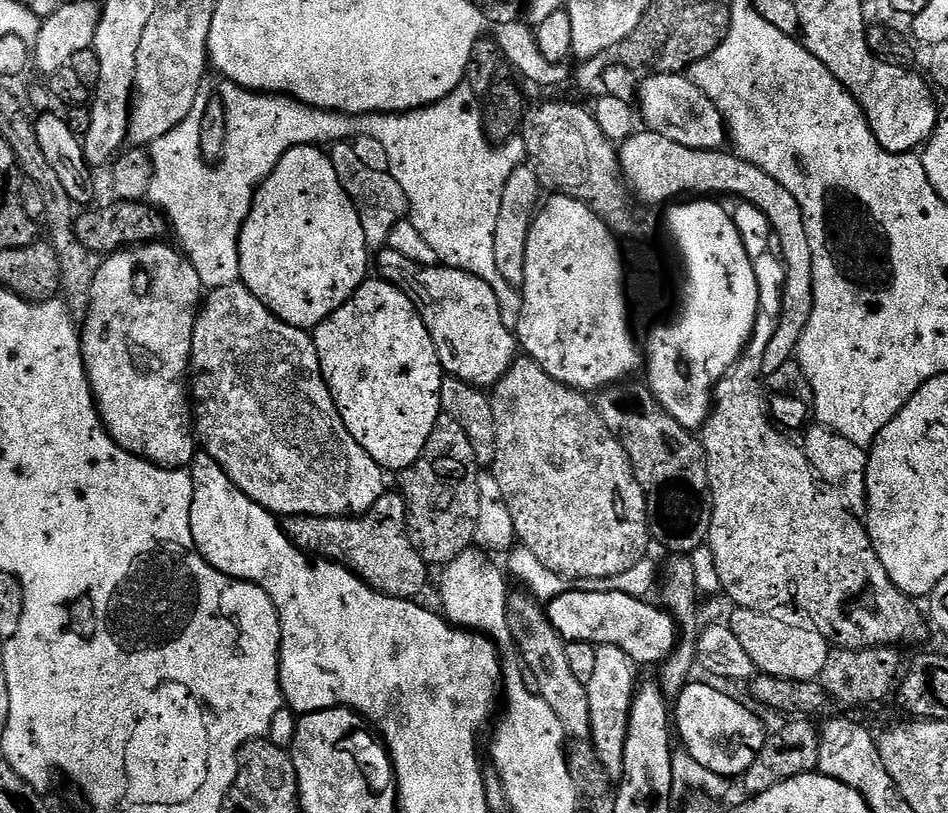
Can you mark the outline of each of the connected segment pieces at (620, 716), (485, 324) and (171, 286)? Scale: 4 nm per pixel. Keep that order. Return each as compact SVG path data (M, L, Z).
M602 644L597 647L597 668L594 670L593 676L587 683L586 692L589 698L587 705L587 715L590 714L590 728L593 731L590 734L592 742L600 742L601 746L610 745L617 746L620 743L625 743L628 733L628 725L632 713L632 701L638 690L636 684L636 672L634 668L638 666L637 661L628 654L628 652L615 644Z
M389 246L379 249L377 256L380 257L377 260L375 257L374 264L380 267L379 275L383 279L403 282L421 301L424 299L428 303L431 319L440 323L439 335L444 335L452 347L452 356L457 364L455 375L473 386L499 385L518 359L518 336L508 329L504 321L500 300L492 289L495 287L459 266L421 266Z
M164 243L128 246L111 253L105 259L108 261L95 269L90 285L93 300L88 308L88 325L82 328L82 344L92 391L113 440L154 464L180 470L195 458L196 444L198 448L194 408L190 403L190 365L192 335L202 307L202 285L185 253Z

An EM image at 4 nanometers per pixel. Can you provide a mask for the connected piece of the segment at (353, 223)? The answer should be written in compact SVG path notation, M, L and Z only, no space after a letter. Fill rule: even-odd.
M314 144L291 148L260 185L241 238L244 240L242 283L281 320L295 328L312 330L323 320L331 318L370 276L370 245L357 201L342 186L331 155L323 147Z

